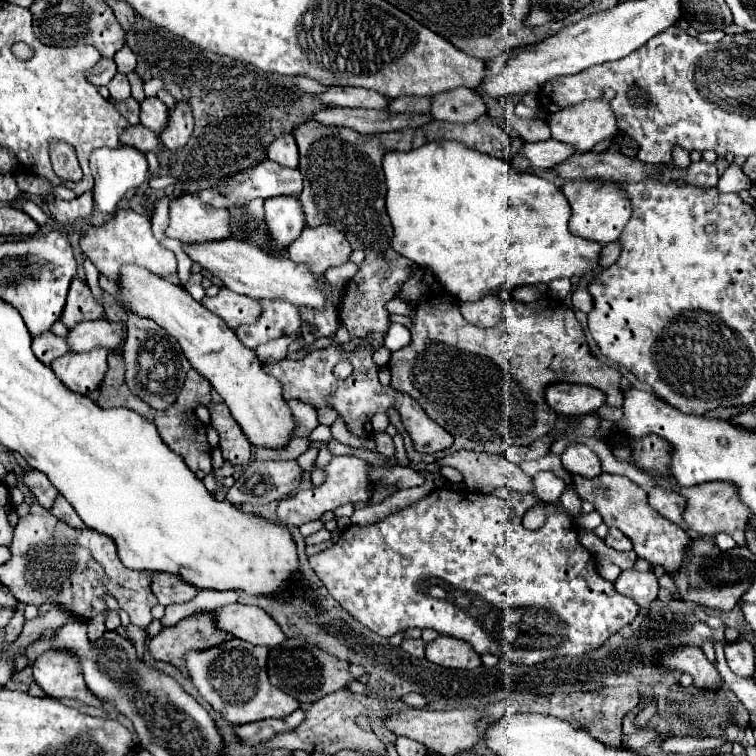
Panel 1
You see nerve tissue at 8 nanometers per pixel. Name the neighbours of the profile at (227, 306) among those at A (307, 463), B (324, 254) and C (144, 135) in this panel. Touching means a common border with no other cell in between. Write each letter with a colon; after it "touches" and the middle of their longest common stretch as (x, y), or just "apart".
A: apart
B: apart
C: apart

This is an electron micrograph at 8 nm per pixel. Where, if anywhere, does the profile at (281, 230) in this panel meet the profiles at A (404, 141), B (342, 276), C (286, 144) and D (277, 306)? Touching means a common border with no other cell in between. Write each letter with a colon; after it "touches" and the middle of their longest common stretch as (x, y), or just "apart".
A: touches (302, 209)
B: apart
C: apart
D: apart

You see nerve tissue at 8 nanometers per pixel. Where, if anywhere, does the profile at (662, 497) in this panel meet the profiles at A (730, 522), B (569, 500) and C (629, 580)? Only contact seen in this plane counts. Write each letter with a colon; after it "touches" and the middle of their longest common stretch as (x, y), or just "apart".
A: touches (684, 509)
B: apart
C: apart

